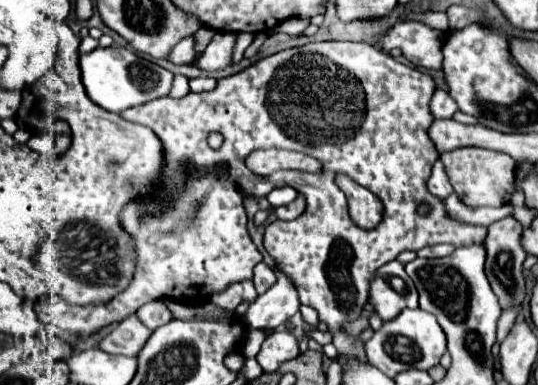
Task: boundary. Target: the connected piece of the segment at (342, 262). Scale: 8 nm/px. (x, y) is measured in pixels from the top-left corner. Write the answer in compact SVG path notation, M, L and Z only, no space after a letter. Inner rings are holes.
M312 42L262 58L234 76L220 78L216 88L210 92L190 92L180 100L162 96L158 100L152 100L150 104L128 108L120 116L124 120L150 126L166 146L168 162L166 182L162 182L164 194L156 196L154 200L128 204L126 210L120 214L126 230L136 238L138 262L134 280L112 302L98 306L70 306L60 296L50 294L44 302L42 314L48 322L70 332L72 336L86 338L96 334L104 326L124 320L142 304L160 300L164 296L188 306L208 302L212 294L226 290L230 284L250 280L252 268L262 260L262 254L258 252L248 232L248 216L242 192L264 196L278 186L292 186L306 196L308 206L298 219L277 220L266 225L263 239L266 252L274 258L278 268L282 268L290 276L290 280L294 280L300 302L316 308L320 320L324 320L334 332L332 344L338 348L338 354L356 352L362 360L366 360L364 344L358 338L350 338L340 332L340 324L352 322L360 316L362 306L368 302L368 284L374 278L374 272L382 264L394 260L404 250L416 252L424 246L440 242L454 244L456 248L482 244L488 232L486 226L452 220L444 208L444 200L430 194L426 186L430 178L430 168L438 160L438 150L434 148L434 142L426 136L426 130L432 122L428 102L434 90L436 84L430 74L400 64L386 52L378 52L378 48L366 42ZM210 132L220 132L224 136L222 146L216 150L208 144ZM258 148L300 150L320 160L322 170L316 174L302 170L278 170L270 176L258 176L250 172L244 164L248 152ZM336 172L348 174L350 178L354 178L354 182L368 188L382 200L384 214L382 222L376 228L364 230L352 222L346 196L334 184ZM420 202L430 202L430 216L420 216L416 212Z

